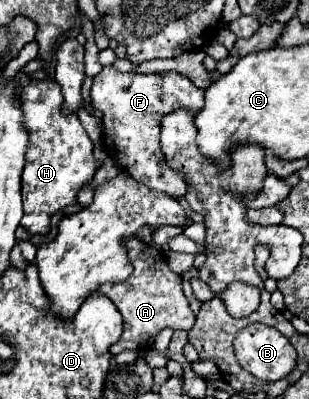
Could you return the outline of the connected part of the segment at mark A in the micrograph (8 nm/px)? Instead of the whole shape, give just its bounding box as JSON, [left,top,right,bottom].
[98,237,196,351]

